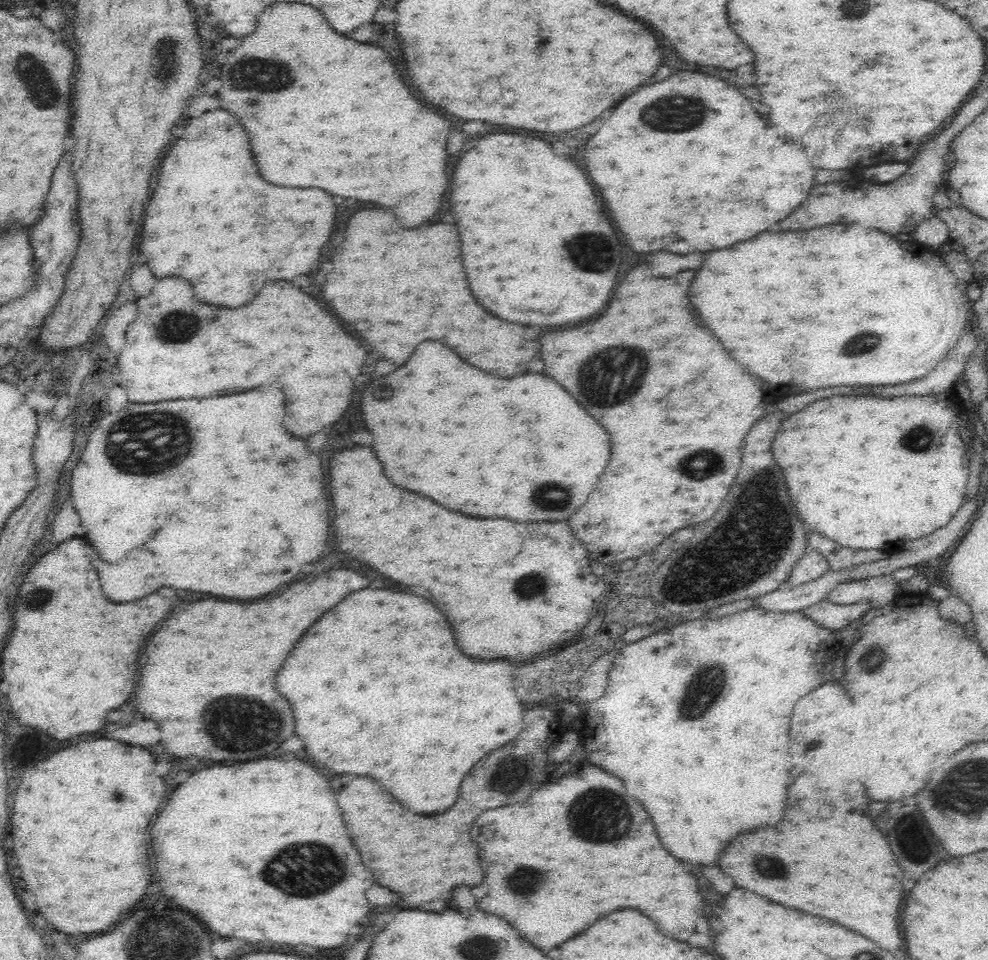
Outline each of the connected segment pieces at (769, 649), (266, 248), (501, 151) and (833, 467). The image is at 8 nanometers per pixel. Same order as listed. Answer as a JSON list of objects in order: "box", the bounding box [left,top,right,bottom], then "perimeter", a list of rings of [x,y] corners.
[{"box":[578,607,838,866],"perimeter":[[[750,607],[750,609],[736,614],[724,616],[724,618],[716,618],[716,620],[701,616],[694,621],[681,623],[675,628],[656,634],[652,633],[636,642],[620,645],[617,647],[612,668],[608,673],[608,686],[604,694],[598,700],[584,705],[583,725],[578,732],[581,744],[584,744],[591,764],[600,766],[602,770],[606,770],[614,776],[620,776],[628,794],[632,794],[636,800],[640,800],[644,804],[644,808],[648,810],[648,814],[654,820],[658,838],[662,840],[664,848],[668,848],[668,852],[672,856],[676,856],[678,860],[696,864],[696,866],[700,866],[700,864],[716,866],[718,864],[716,856],[720,856],[724,852],[724,848],[738,836],[738,832],[750,832],[750,830],[758,830],[758,828],[766,828],[766,826],[774,828],[776,824],[782,822],[786,794],[788,794],[786,786],[788,786],[788,776],[792,770],[790,742],[788,742],[792,708],[804,694],[812,692],[822,682],[826,682],[824,664],[833,658],[838,646],[838,633],[816,625],[801,611],[776,613],[756,609],[756,607]]]},{"box":[140,110,336,308],"perimeter":[[[214,110],[204,112],[200,118],[192,118],[182,138],[170,146],[158,174],[158,186],[146,208],[140,252],[146,254],[146,264],[158,278],[182,276],[194,286],[198,300],[238,308],[250,302],[268,280],[292,280],[294,276],[316,268],[320,250],[334,224],[336,206],[328,192],[316,188],[276,188],[274,184],[266,182],[258,174],[248,132],[240,120],[226,110]]]},{"box":[450,134,622,326],"perimeter":[[[488,134],[484,138],[478,140],[478,144],[464,152],[460,156],[460,160],[456,162],[452,180],[450,180],[450,206],[452,206],[452,216],[456,218],[456,226],[462,238],[462,258],[464,258],[464,268],[468,274],[468,282],[472,288],[472,294],[476,296],[476,300],[492,314],[496,314],[502,320],[510,320],[516,324],[532,324],[532,326],[562,326],[562,324],[570,324],[570,322],[580,322],[584,318],[590,318],[598,312],[602,312],[610,300],[612,288],[616,284],[616,276],[618,276],[618,268],[622,262],[622,246],[614,234],[614,228],[610,224],[610,220],[606,218],[602,200],[596,196],[594,186],[588,182],[588,174],[584,174],[586,170],[586,161],[583,151],[569,154],[566,151],[567,146],[561,142],[557,142],[552,146],[544,140],[538,138],[530,138],[530,136],[522,136],[522,134]]]},{"box":[772,394,970,552],"perimeter":[[[933,394],[930,396],[896,396],[896,398],[878,398],[878,396],[832,396],[824,400],[816,400],[808,404],[804,410],[788,416],[780,424],[780,432],[772,442],[772,452],[776,462],[784,468],[784,478],[790,488],[790,498],[800,514],[800,518],[823,537],[851,549],[874,549],[894,552],[902,548],[905,542],[932,534],[934,530],[946,526],[958,508],[964,504],[966,482],[968,482],[968,466],[970,453],[966,453],[966,444],[960,437],[958,429],[962,426],[962,411],[949,394]]]}]

